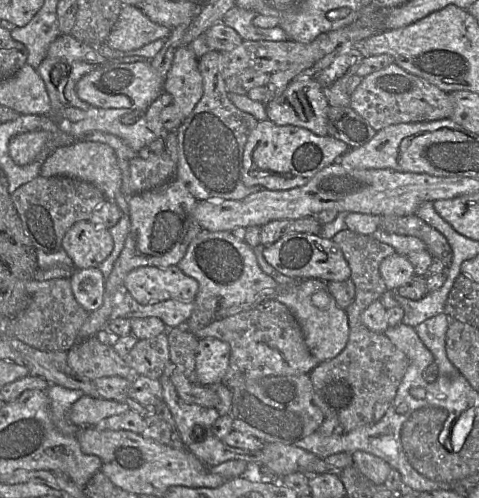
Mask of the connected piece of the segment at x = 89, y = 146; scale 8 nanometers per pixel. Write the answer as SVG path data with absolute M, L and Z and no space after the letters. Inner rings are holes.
M77 140L70 145L57 148L42 164L40 175L68 176L90 182L104 193L107 200L114 200L122 186L122 174L114 149L96 141Z

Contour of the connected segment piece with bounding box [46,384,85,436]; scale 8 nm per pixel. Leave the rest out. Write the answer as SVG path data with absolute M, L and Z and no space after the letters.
M51 384L46 393L50 400L51 417L56 428L62 434L76 436L79 427L70 421L69 412L73 403L85 393L82 390L69 389L56 384Z

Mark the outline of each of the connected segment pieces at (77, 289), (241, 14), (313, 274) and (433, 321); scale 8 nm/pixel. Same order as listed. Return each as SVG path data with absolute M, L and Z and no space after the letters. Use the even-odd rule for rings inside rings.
M98 267L74 269L70 283L77 302L89 313L102 305L106 280Z
M233 6L223 17L222 22L226 25L234 29L244 41L284 41L289 40L285 31L281 28L280 25L274 28L260 28L253 24L253 19L259 15L253 10L247 10L238 6Z
M292 232L262 248L266 261L281 274L297 280L316 278L325 282L345 281L351 270L341 248L332 240L319 234Z
M442 312L414 327L421 341L432 353L436 366L441 368L447 359L444 343L449 322L448 315Z

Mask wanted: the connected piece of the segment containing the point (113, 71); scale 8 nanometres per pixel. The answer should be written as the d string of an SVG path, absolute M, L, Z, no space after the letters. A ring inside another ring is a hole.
M150 61L100 65L77 83L78 97L100 108L129 108L146 111L164 92L164 80L154 71Z

